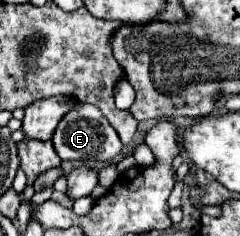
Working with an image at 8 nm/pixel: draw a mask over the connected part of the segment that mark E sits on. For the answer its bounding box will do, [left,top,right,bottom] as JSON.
[53,102,121,160]

